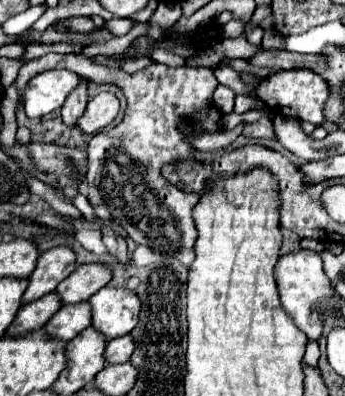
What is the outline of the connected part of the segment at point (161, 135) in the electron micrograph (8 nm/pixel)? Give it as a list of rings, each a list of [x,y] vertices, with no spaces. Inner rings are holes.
[[[47,53],[39,59],[31,59],[21,65],[17,87],[19,91],[35,73],[49,69],[67,69],[93,83],[117,85],[125,99],[127,109],[123,121],[111,131],[97,133],[89,147],[89,169],[87,169],[87,197],[93,205],[109,209],[111,217],[127,229],[129,237],[147,245],[155,253],[171,257],[177,249],[193,247],[197,229],[193,221],[193,207],[199,201],[197,193],[183,193],[167,179],[161,177],[159,169],[179,157],[195,157],[195,149],[187,143],[187,135],[177,129],[177,123],[185,119],[195,131],[221,131],[221,111],[211,103],[211,95],[219,85],[213,69],[197,67],[167,67],[151,63],[137,73],[125,73],[97,63],[85,55],[57,55]]]

